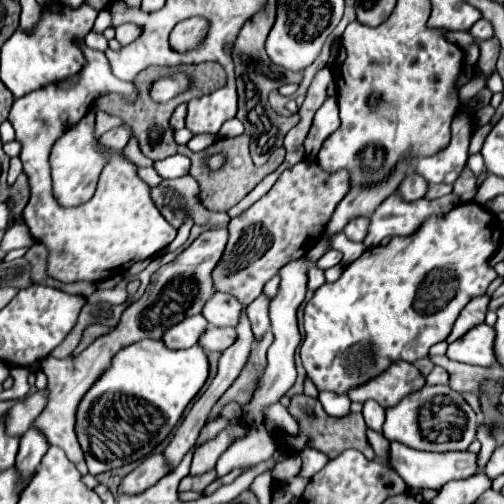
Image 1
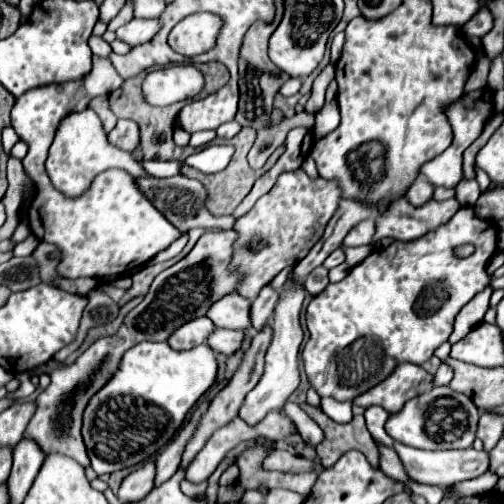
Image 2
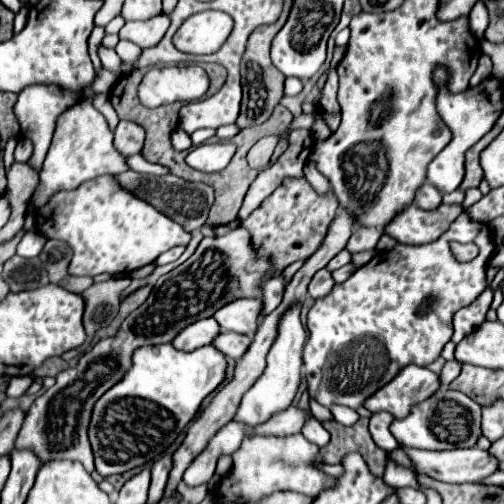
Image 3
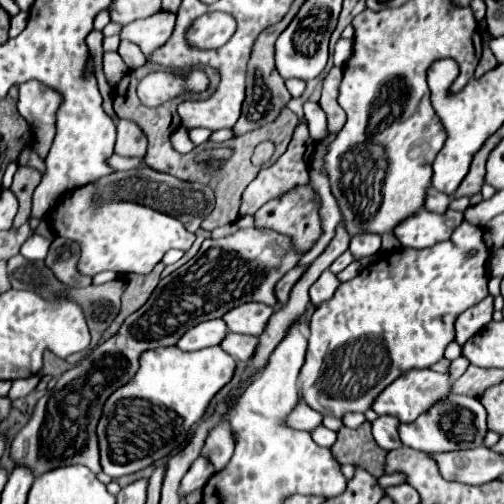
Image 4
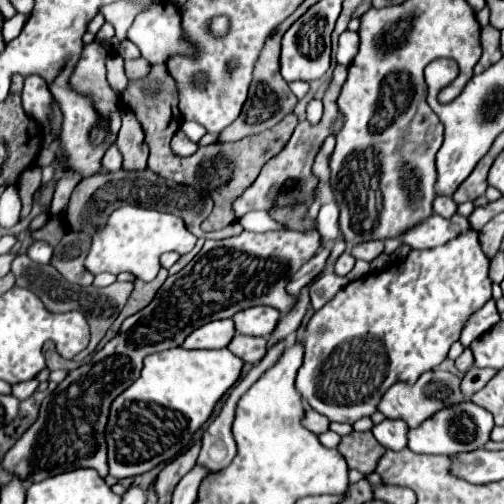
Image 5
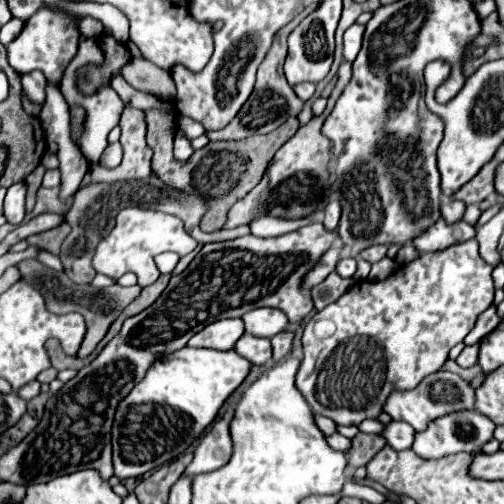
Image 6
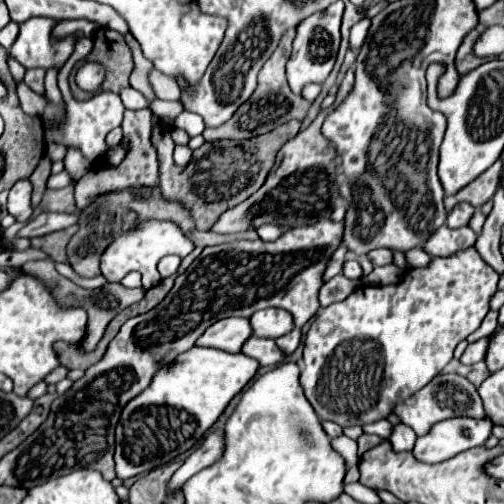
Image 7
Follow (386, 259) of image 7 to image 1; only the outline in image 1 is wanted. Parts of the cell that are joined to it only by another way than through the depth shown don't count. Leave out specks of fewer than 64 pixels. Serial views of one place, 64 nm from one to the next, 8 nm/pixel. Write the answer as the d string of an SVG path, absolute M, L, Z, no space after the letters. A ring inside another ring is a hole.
M356 218L356 220L352 220L352 222L344 228L346 238L352 240L352 242L362 242L362 240L366 238L366 234L368 234L368 224L370 224L368 218Z

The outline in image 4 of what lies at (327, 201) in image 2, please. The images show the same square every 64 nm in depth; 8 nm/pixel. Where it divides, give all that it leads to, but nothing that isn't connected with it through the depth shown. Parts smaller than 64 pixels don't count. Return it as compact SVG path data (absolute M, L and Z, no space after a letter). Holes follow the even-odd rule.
M296 188L280 196L280 200L260 208L260 212L254 216L260 230L272 228L276 232L288 234L292 240L296 240L296 244L300 244L300 248L310 250L322 234L312 188Z

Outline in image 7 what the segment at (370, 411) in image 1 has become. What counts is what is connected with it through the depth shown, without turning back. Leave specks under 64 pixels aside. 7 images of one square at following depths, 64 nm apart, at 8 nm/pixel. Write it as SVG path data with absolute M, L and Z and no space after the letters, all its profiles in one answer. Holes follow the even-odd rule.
M398 424L394 426L394 432L390 436L390 444L396 452L406 452L412 450L416 442L416 434L412 432L412 428L408 428L406 424Z

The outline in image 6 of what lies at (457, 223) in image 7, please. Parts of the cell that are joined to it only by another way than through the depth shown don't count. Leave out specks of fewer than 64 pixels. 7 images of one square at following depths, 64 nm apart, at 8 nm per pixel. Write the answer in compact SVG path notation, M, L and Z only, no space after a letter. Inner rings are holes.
M452 200L448 204L442 204L442 218L448 222L448 224L456 224L464 218L464 212L466 212L466 204L460 202L460 200Z

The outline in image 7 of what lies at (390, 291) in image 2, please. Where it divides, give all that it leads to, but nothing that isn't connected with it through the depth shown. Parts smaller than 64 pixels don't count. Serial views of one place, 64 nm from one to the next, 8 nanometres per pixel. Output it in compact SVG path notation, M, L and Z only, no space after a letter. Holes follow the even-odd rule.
M468 248L464 252L458 252L456 256L432 258L430 268L412 268L412 270L408 270L398 284L392 284L392 286L360 286L346 300L334 302L326 308L320 308L320 312L316 314L316 322L310 326L310 330L306 334L306 340L304 340L304 370L300 374L300 384L304 388L304 394L306 394L308 402L312 404L312 408L316 410L318 418L336 422L344 428L346 426L364 426L364 424L388 418L396 404L408 400L412 396L412 392L418 392L434 376L438 376L442 372L442 368L452 360L452 352L454 352L456 344L462 342L470 332L474 332L480 326L480 322L484 320L484 316L490 310L488 308L490 296L498 290L498 280L500 280L500 274L492 272L492 268L488 268L488 264L484 264L484 260L480 260L480 254L476 252L476 248Z

